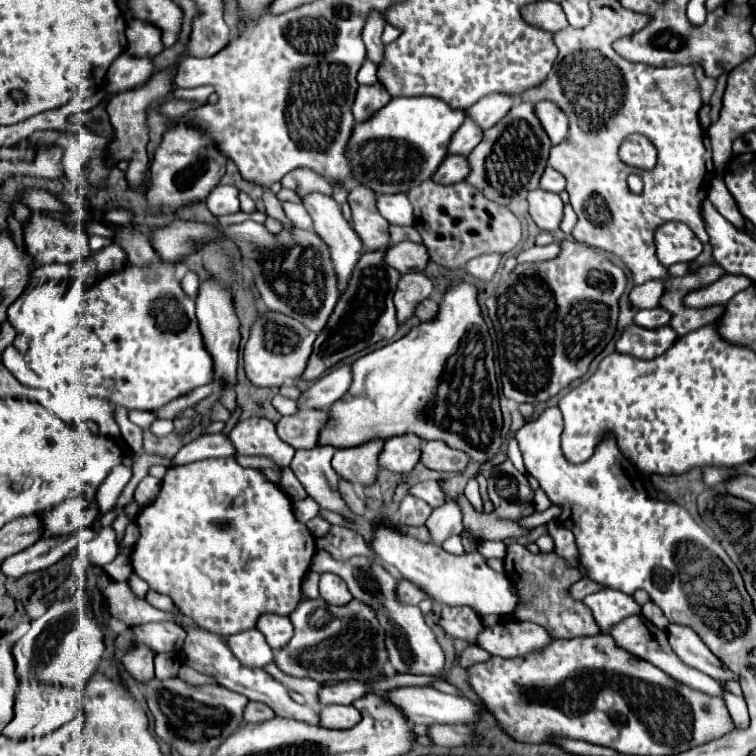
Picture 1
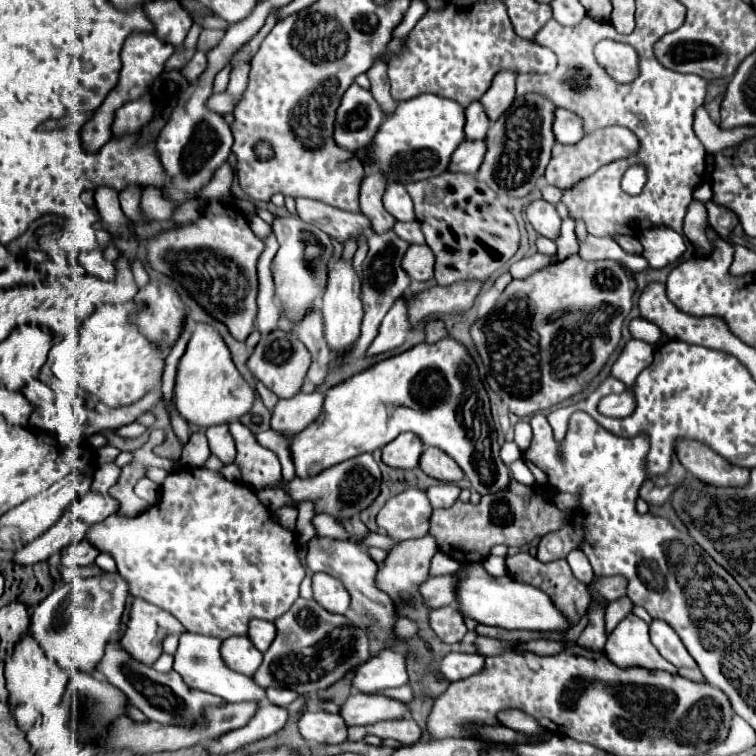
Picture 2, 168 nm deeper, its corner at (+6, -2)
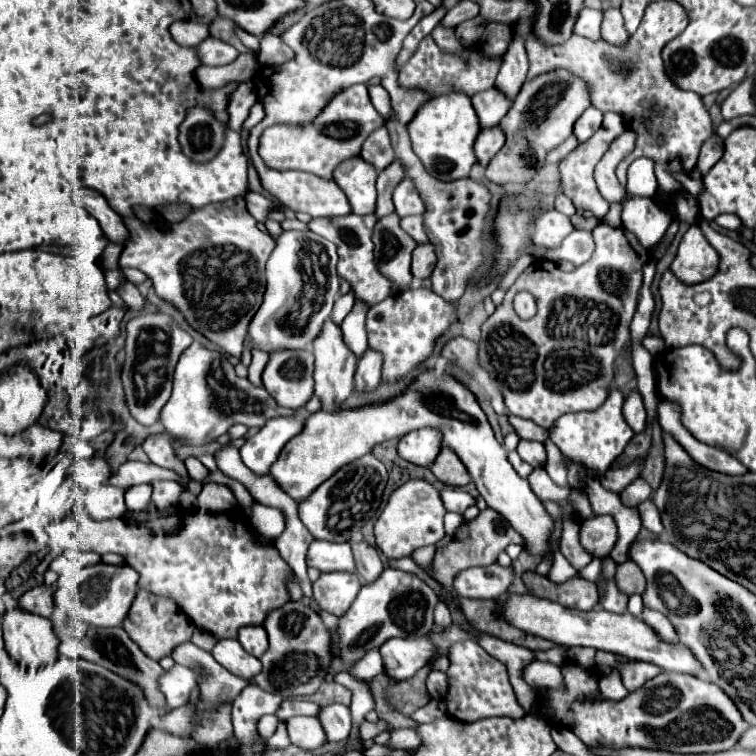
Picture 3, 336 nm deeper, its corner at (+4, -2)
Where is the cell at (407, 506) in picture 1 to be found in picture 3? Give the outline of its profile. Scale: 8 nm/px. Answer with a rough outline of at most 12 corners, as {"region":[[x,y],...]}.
{"region":[[411,479],[375,523],[385,557],[445,537],[439,491]]}

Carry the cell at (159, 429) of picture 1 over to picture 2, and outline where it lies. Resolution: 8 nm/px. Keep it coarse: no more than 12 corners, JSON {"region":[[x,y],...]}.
{"region":[[129,423],[115,429],[119,437],[139,437],[145,427]]}

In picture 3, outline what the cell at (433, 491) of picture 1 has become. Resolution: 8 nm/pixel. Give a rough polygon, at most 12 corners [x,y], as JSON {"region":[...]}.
{"region":[[455,487],[441,493],[445,509],[463,513],[475,499]]}

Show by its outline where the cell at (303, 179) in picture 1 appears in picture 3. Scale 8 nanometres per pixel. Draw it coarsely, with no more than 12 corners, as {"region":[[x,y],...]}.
{"region":[[375,215],[315,217],[309,229],[337,245],[339,277],[357,299],[391,295],[373,261]]}

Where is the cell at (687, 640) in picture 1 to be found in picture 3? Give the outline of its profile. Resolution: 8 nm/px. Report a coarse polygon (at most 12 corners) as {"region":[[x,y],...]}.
{"region":[[645,609],[641,619],[663,641],[679,643],[675,627],[665,615]]}

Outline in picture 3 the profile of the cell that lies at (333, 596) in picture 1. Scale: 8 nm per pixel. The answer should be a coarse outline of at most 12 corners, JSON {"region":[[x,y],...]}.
{"region":[[321,573],[313,597],[341,617],[359,593],[359,575]]}

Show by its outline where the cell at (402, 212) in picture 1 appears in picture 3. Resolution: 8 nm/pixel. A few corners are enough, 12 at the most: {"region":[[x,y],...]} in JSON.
{"region":[[411,181],[395,187],[393,203],[399,217],[423,213],[423,201]]}

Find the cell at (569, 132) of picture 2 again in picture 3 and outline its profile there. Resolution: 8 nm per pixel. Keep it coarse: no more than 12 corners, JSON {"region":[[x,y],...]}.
{"region":[[583,111],[573,125],[575,139],[587,141],[601,127],[603,113]]}

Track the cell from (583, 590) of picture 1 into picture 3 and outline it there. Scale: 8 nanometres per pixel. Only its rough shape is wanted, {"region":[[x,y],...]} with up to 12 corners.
{"region":[[633,561],[617,565],[621,593],[643,593],[645,579]]}

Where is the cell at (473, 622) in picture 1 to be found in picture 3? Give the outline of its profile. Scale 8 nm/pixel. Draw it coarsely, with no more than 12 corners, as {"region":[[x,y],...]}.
{"region":[[443,601],[435,607],[439,627],[453,625],[451,611]]}

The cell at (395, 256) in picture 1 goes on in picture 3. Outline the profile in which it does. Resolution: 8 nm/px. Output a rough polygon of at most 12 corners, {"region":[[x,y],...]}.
{"region":[[417,245],[411,273],[429,279],[435,269],[435,247]]}

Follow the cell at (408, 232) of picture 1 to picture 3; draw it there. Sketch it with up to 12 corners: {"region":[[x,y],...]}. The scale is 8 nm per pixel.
{"region":[[421,215],[403,217],[401,229],[417,243],[427,243]]}

